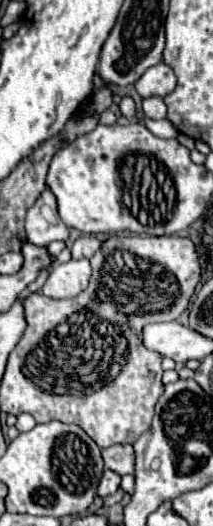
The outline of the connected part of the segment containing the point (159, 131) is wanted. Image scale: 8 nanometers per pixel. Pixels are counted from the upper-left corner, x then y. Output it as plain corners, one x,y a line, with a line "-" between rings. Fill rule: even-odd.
145,119
145,127
157,135
157,137
163,137
163,139
171,139
171,137
177,137
179,131
167,121
167,119
161,119
161,121
153,121
153,119

